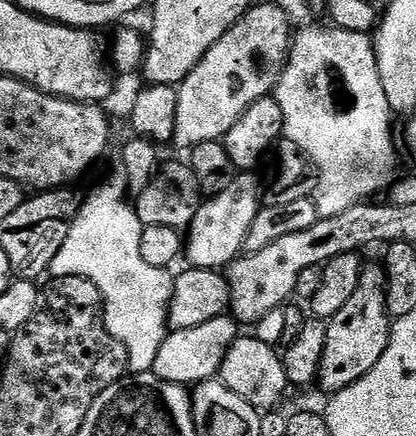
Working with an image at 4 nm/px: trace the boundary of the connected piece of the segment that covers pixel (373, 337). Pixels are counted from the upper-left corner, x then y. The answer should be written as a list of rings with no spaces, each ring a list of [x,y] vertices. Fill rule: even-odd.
[[[364,263],[353,298],[349,298],[349,302],[326,321],[327,341],[319,367],[318,387],[323,387],[327,394],[334,394],[369,374],[369,370],[377,366],[381,354],[385,354],[392,323],[387,310],[387,269],[382,263]]]

